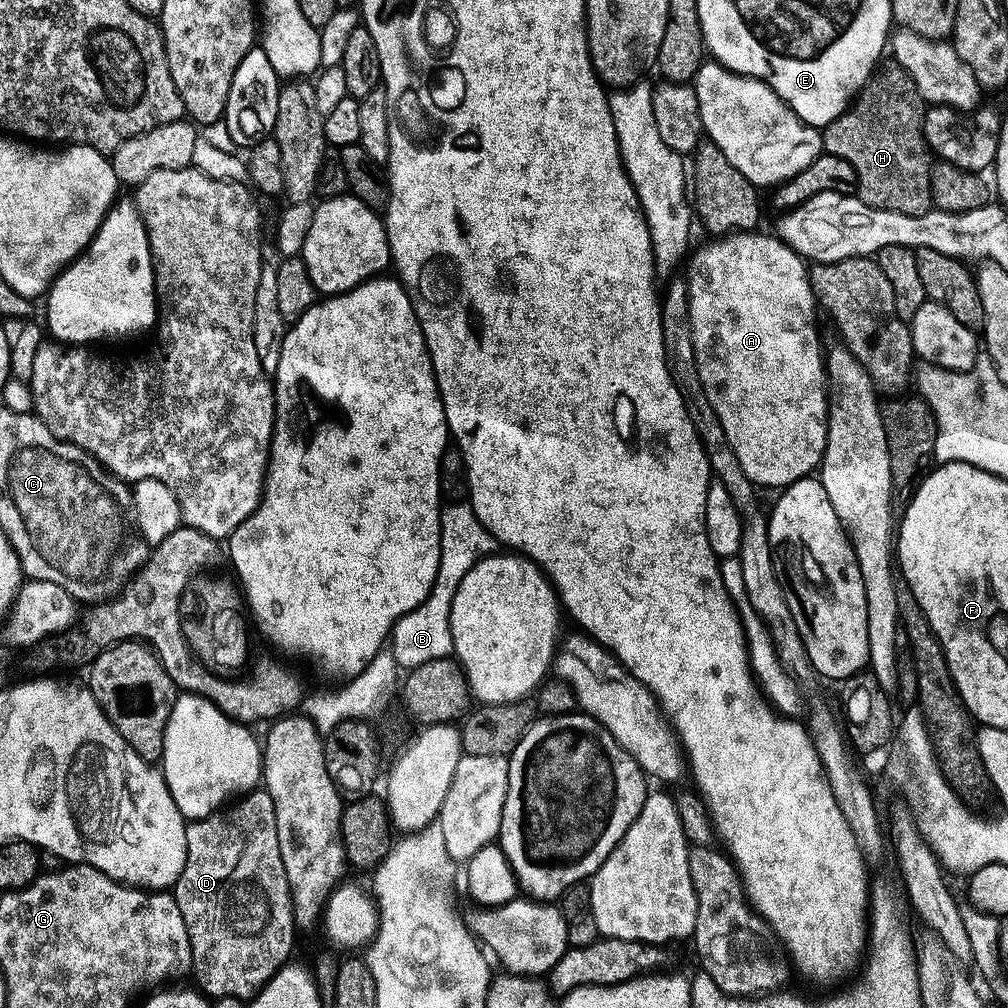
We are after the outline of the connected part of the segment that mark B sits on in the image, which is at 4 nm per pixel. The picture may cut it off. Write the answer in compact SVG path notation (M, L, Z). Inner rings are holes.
M467 503L452 504L443 509L440 513L440 565L438 566L438 574L428 597L410 614L406 614L398 621L391 637L390 651L396 659L397 669L403 670L405 673L412 673L427 663L438 662L453 655L452 651L452 631L450 630L450 610L454 606L454 598L458 594L458 586L462 586L462 578L466 578L466 574L470 574L470 570L474 570L474 566L478 566L480 560L484 560L487 556L493 555L497 551L498 541L492 537L490 533L482 526L482 522L478 522L478 518L473 514L471 507Z

